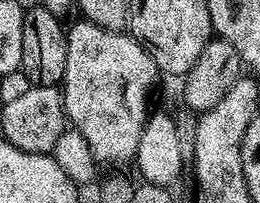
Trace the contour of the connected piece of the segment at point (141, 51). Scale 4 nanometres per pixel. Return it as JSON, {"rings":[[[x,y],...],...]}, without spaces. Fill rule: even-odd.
{"rings":[[[77,19],[73,26],[68,26],[67,36],[69,42],[63,96],[68,124],[79,130],[83,139],[87,139],[98,162],[117,159],[132,162],[137,155],[139,135],[143,135],[143,127],[150,112],[149,92],[153,89],[153,80],[159,77],[157,65],[151,59],[149,50],[136,37],[125,31],[116,33],[90,21]]]}

